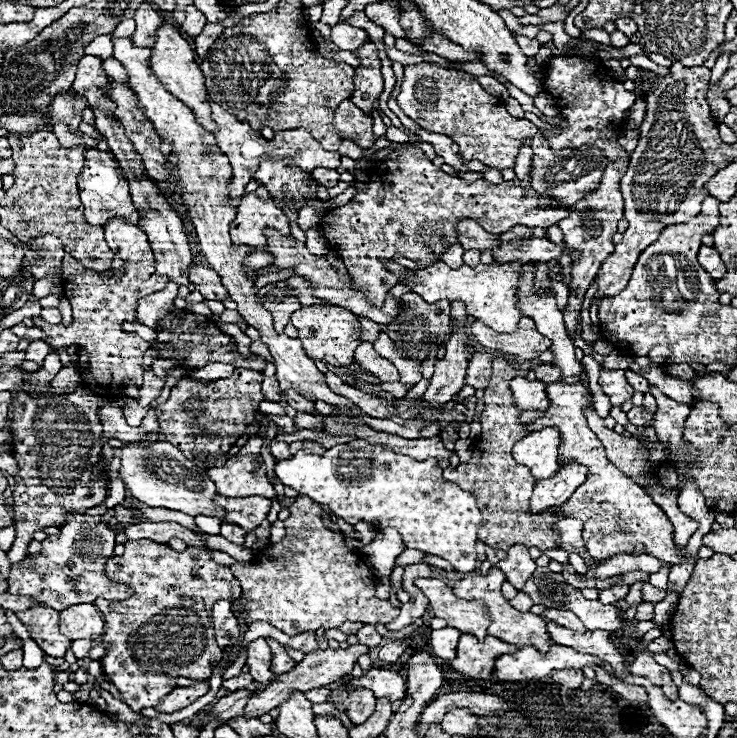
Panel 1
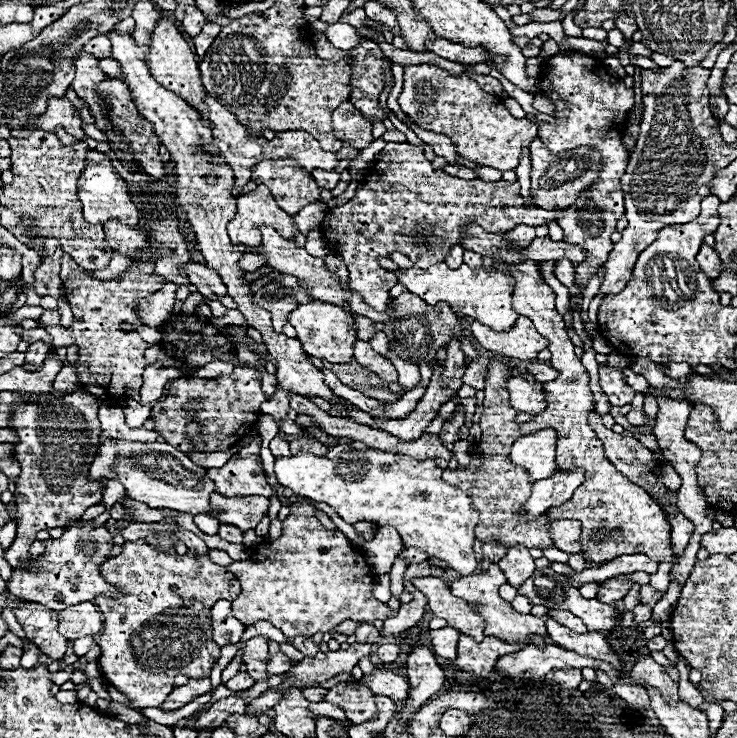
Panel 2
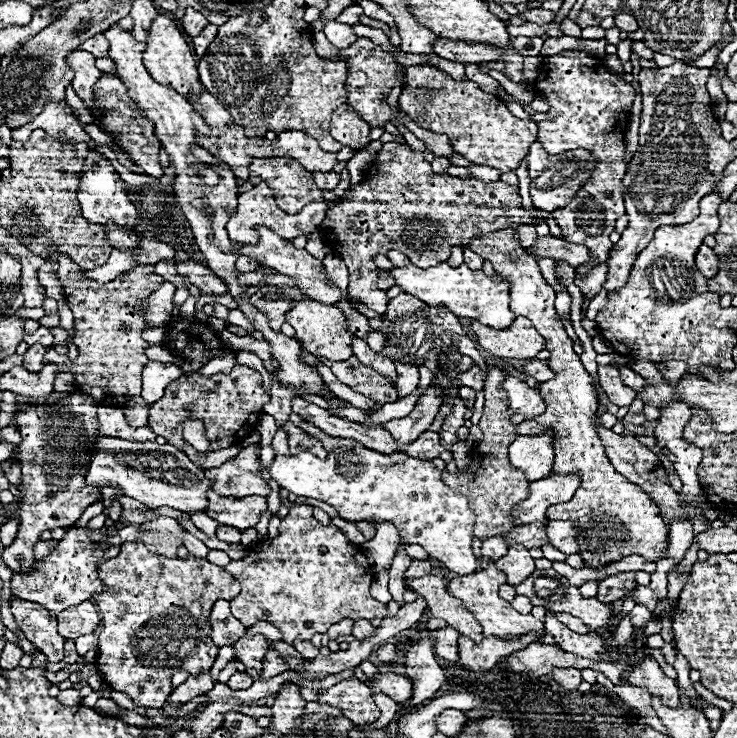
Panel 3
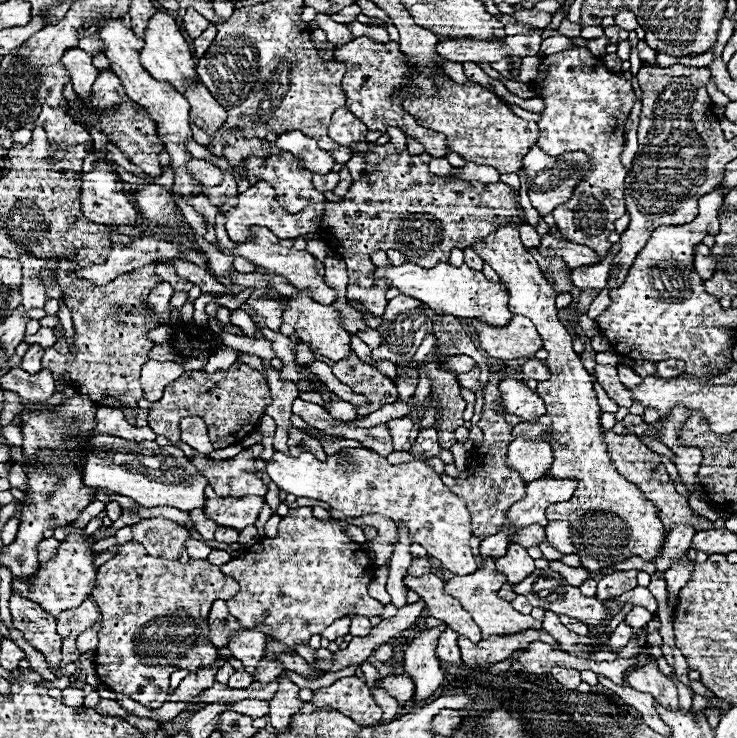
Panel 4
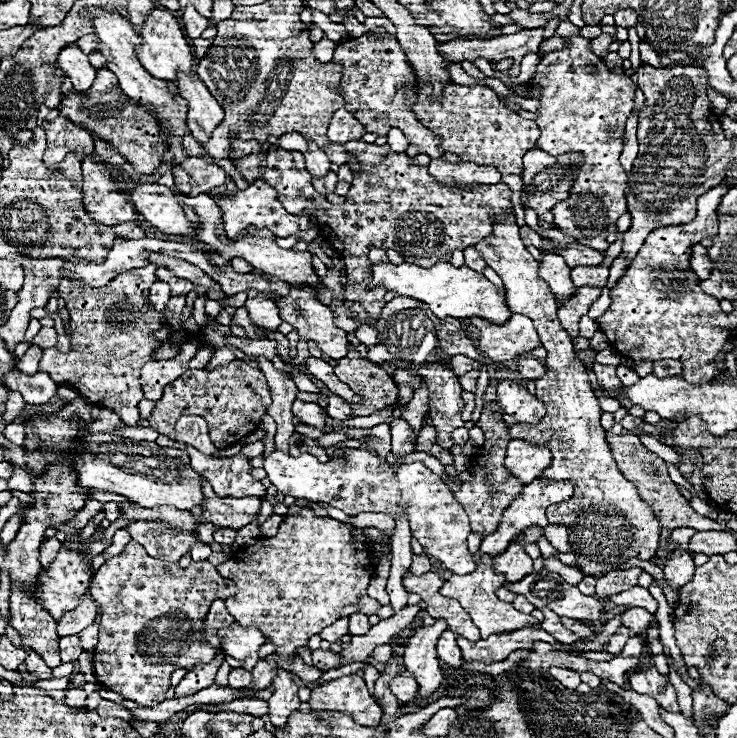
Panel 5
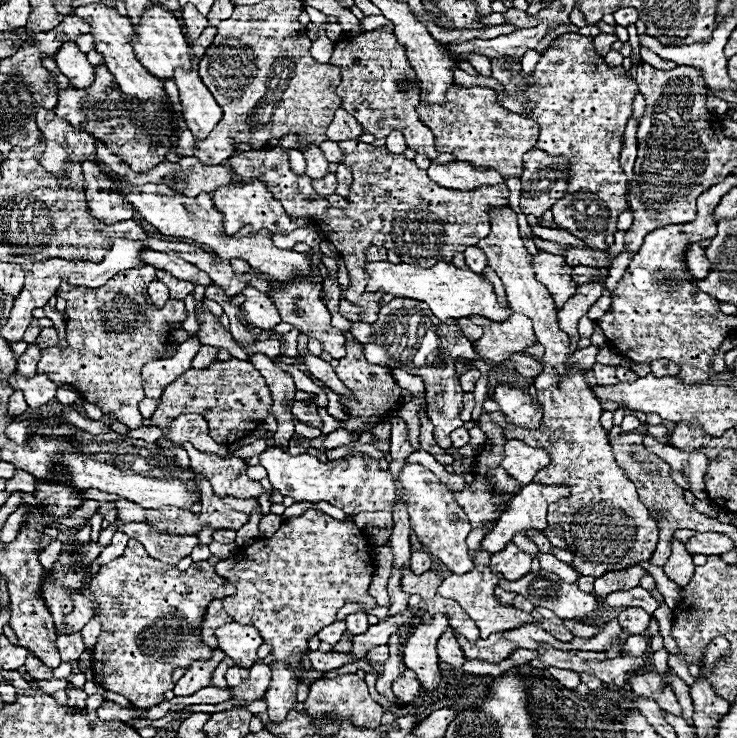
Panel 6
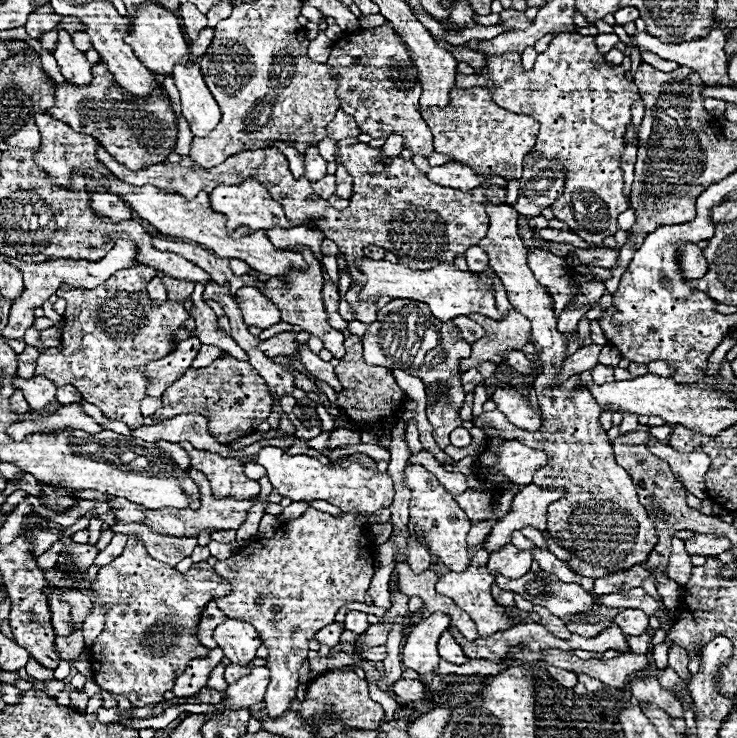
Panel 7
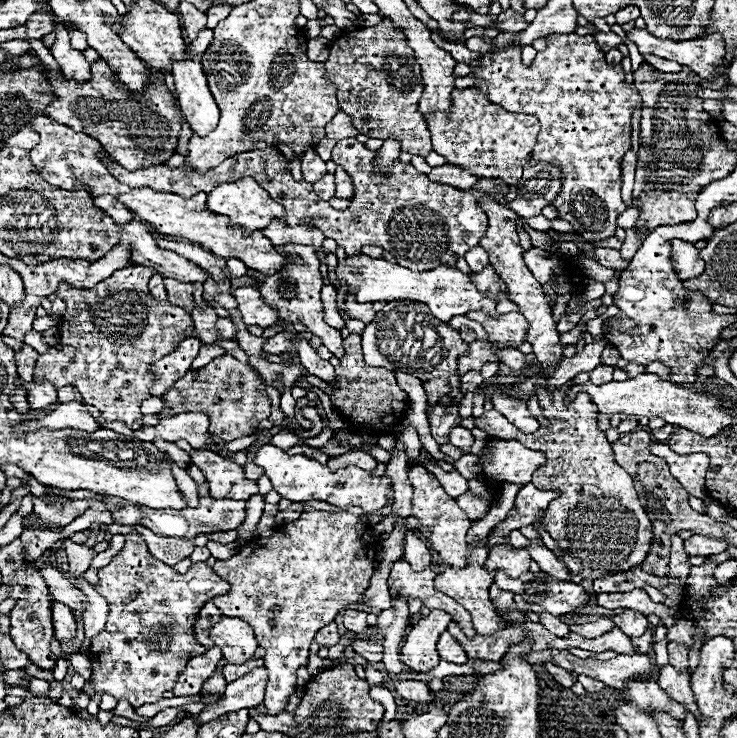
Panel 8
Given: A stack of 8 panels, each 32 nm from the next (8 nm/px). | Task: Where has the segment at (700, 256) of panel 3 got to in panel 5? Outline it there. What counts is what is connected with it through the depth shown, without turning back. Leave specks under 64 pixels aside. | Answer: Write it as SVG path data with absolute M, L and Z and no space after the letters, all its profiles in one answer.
M696 244L692 248L692 270L698 274L700 280L706 280L710 276L710 272L714 270L714 262L708 258L708 248L702 244Z

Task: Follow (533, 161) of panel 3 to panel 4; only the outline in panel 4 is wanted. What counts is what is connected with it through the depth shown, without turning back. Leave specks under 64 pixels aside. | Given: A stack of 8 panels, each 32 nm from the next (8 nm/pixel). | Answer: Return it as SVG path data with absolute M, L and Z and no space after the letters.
M538 144L530 148L530 152L524 156L524 168L526 168L526 178L530 184L530 202L540 214L550 214L558 204L566 204L578 186L578 182L584 178L588 172L588 160L590 156L586 152L564 152L562 156L548 156Z

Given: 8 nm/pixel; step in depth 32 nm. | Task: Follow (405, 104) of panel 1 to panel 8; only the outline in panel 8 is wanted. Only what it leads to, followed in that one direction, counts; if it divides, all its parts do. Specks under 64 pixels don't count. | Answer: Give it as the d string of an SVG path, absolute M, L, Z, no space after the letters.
M454 88L452 106L448 112L434 112L426 118L432 132L432 148L446 156L448 164L468 168L482 178L502 178L506 184L514 184L522 178L528 154L534 150L540 124L530 114L514 114L502 106L488 102L478 88Z

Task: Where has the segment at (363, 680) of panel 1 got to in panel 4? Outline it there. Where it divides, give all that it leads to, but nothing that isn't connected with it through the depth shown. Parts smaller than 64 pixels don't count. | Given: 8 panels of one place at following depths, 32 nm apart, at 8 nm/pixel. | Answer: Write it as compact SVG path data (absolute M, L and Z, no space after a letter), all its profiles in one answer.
M390 674L390 676L384 676L380 684L398 702L408 702L414 696L414 682L408 676L394 676L394 674Z

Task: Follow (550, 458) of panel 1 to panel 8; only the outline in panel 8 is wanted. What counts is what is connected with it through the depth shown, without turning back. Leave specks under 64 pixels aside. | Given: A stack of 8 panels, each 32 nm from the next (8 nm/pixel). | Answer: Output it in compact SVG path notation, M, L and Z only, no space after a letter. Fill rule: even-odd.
M498 440L490 442L480 452L480 462L484 474L490 478L500 478L512 484L528 484L534 470L546 462L546 456L538 450L530 450L516 440ZM490 458L490 462L482 462Z

